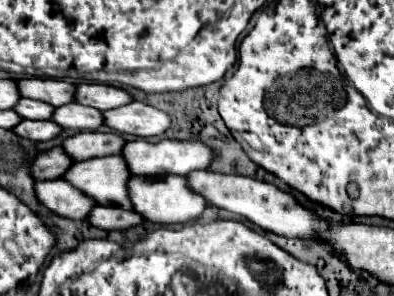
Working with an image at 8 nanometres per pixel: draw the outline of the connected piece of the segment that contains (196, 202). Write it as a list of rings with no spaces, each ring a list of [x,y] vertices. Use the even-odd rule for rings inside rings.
[[[131,176],[127,182],[127,194],[131,196],[131,206],[137,214],[141,214],[149,222],[157,224],[181,224],[187,220],[195,220],[207,206],[203,196],[195,196],[183,180],[183,176]]]

